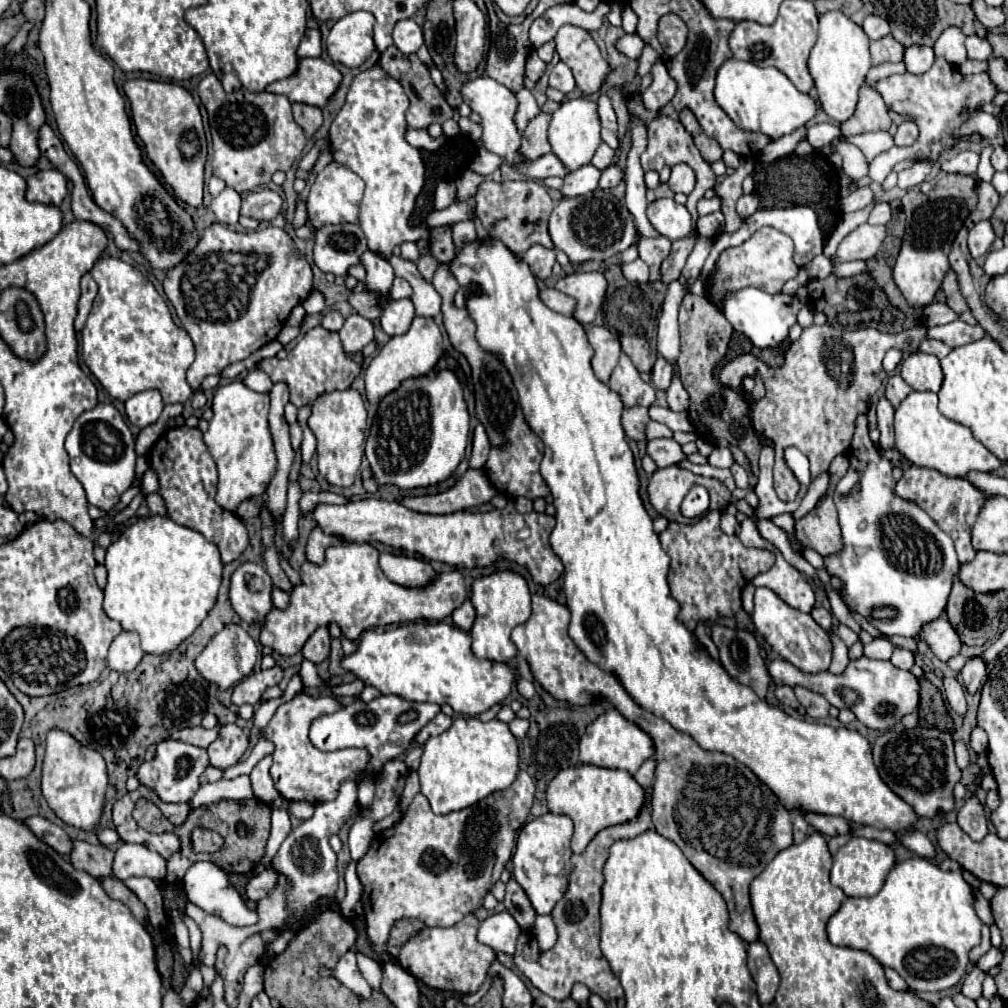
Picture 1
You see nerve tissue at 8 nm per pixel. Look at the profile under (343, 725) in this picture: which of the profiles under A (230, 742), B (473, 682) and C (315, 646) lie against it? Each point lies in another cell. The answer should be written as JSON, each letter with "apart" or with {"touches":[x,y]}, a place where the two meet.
{"A":"apart","B":{"touches":[412,701]},"C":"apart"}

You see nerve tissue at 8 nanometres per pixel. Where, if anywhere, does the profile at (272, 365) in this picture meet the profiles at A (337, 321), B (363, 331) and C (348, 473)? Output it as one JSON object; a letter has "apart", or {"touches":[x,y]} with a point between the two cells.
{"A":{"touches":[329,329]},"B":{"touches":[343,349]},"C":{"touches":[329,393]}}

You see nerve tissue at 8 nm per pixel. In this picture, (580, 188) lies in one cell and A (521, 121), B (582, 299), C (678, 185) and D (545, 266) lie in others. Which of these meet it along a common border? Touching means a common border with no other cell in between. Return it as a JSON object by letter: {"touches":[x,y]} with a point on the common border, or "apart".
{"A":"apart","B":"apart","C":"apart","D":"apart"}

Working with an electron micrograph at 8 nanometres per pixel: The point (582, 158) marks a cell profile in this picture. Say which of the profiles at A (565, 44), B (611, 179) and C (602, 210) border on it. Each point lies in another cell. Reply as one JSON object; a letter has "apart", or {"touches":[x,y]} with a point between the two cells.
{"A":{"touches":[583,95]},"B":"apart","C":"apart"}

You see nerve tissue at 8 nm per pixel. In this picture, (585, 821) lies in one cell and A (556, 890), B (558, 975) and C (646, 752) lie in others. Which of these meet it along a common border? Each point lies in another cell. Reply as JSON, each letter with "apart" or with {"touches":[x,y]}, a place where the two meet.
{"A":{"touches":[573,826]},"B":{"touches":[609,827]},"C":{"touches":[608,767]}}

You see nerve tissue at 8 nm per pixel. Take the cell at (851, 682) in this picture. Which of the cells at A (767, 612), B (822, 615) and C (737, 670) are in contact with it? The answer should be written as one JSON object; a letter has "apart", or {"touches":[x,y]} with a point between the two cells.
{"A":{"touches":[798,667]},"B":"apart","C":{"touches":[768,672]}}

